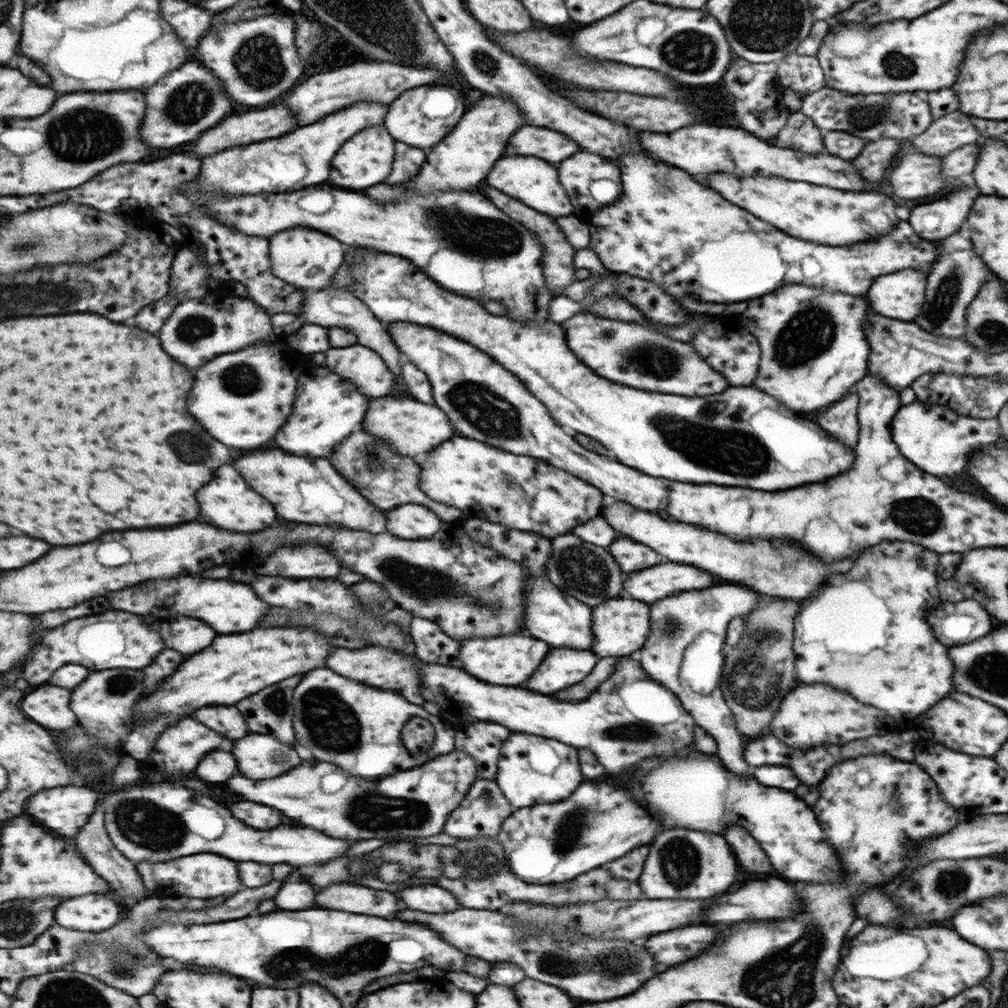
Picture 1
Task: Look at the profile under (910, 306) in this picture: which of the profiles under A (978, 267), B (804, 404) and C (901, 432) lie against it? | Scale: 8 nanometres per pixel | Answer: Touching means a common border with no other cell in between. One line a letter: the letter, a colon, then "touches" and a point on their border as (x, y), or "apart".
A: touches (924, 297)
B: touches (867, 302)
C: apart

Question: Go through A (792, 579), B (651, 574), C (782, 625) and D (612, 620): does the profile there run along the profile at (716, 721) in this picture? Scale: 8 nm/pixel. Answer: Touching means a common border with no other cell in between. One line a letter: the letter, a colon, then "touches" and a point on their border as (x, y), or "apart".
A: touches (745, 586)
B: touches (682, 591)
C: touches (724, 700)
D: touches (649, 627)

